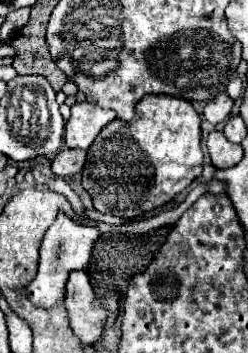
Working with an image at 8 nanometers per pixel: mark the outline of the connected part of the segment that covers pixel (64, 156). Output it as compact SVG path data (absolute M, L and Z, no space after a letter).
M60 150L56 154L56 158L52 160L52 172L60 178L80 174L82 166L84 166L84 160L86 160L84 150Z

